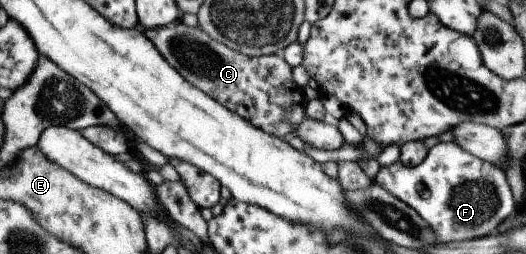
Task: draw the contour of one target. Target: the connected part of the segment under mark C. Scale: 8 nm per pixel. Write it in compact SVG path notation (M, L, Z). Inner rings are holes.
M181 21L154 31L141 29L188 82L254 123L256 128L284 139L295 135L307 117L304 88L294 82L293 66L284 60L282 53L251 57L212 38L199 26L186 26Z

